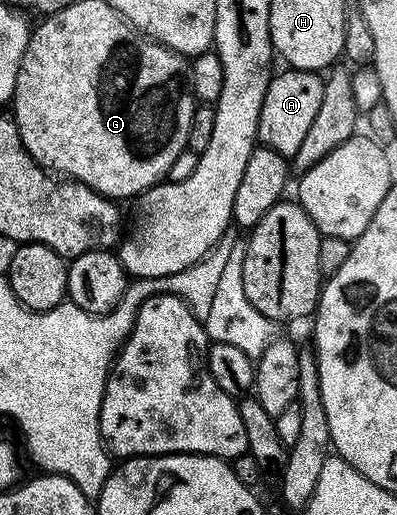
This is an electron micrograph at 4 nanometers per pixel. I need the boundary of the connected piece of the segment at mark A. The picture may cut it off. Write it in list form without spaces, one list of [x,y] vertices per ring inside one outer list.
[[[312,69],[284,70],[272,78],[267,87],[267,95],[263,99],[263,107],[259,115],[257,139],[262,146],[274,149],[279,155],[291,159],[295,151],[303,144],[303,138],[319,112],[319,103],[323,103],[323,87],[325,86],[322,74]]]

